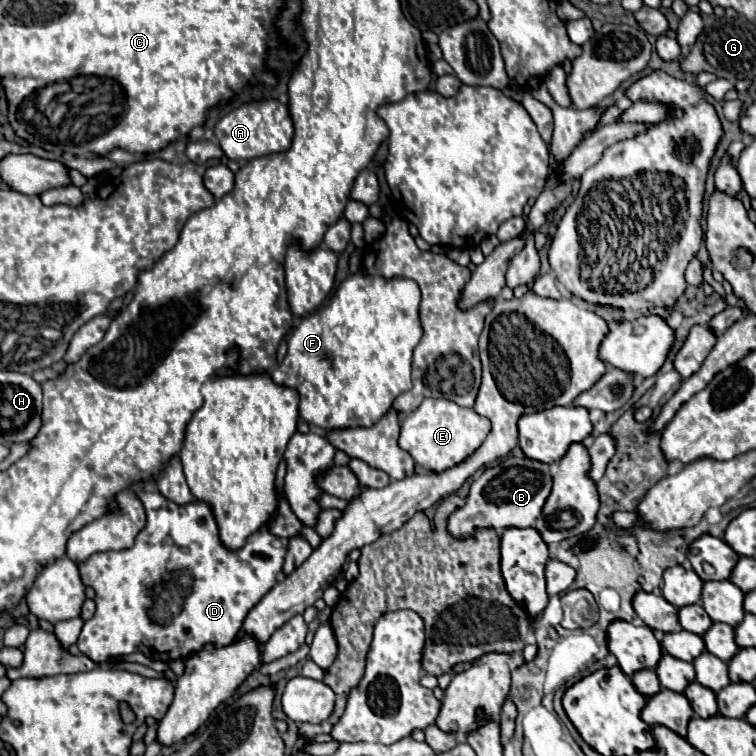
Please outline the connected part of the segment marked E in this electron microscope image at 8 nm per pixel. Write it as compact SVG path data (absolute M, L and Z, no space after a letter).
M428 398L402 422L398 444L414 458L416 464L432 472L442 472L470 456L486 440L488 432L490 420L476 414L472 408L462 408L444 398Z

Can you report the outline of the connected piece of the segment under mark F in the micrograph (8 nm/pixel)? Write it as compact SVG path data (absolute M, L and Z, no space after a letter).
M350 274L336 290L336 296L314 314L302 318L300 326L288 338L288 354L274 370L272 380L290 386L300 394L300 416L322 430L372 426L392 406L400 392L412 388L410 366L412 350L422 338L420 324L420 288L410 278L384 278L368 274Z

